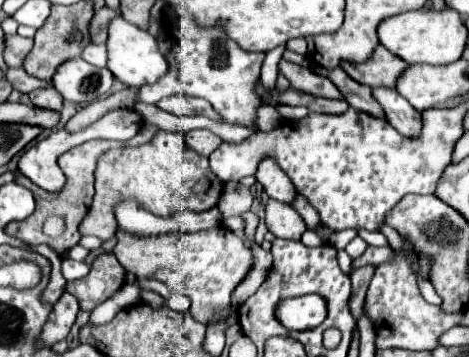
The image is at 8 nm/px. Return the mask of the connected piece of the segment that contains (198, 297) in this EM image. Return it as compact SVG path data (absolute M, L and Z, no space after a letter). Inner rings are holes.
M213 227L197 233L165 233L155 237L137 237L123 229L117 229L115 237L117 245L113 253L127 269L127 273L135 275L135 245L139 245L139 267L145 267L139 271L145 271L145 277L153 277L167 283L171 291L187 295L191 299L191 315L205 325L217 309L223 309L231 303L233 289L243 281L243 277L253 265L253 255L247 243L225 227ZM129 241L133 243L129 245Z

